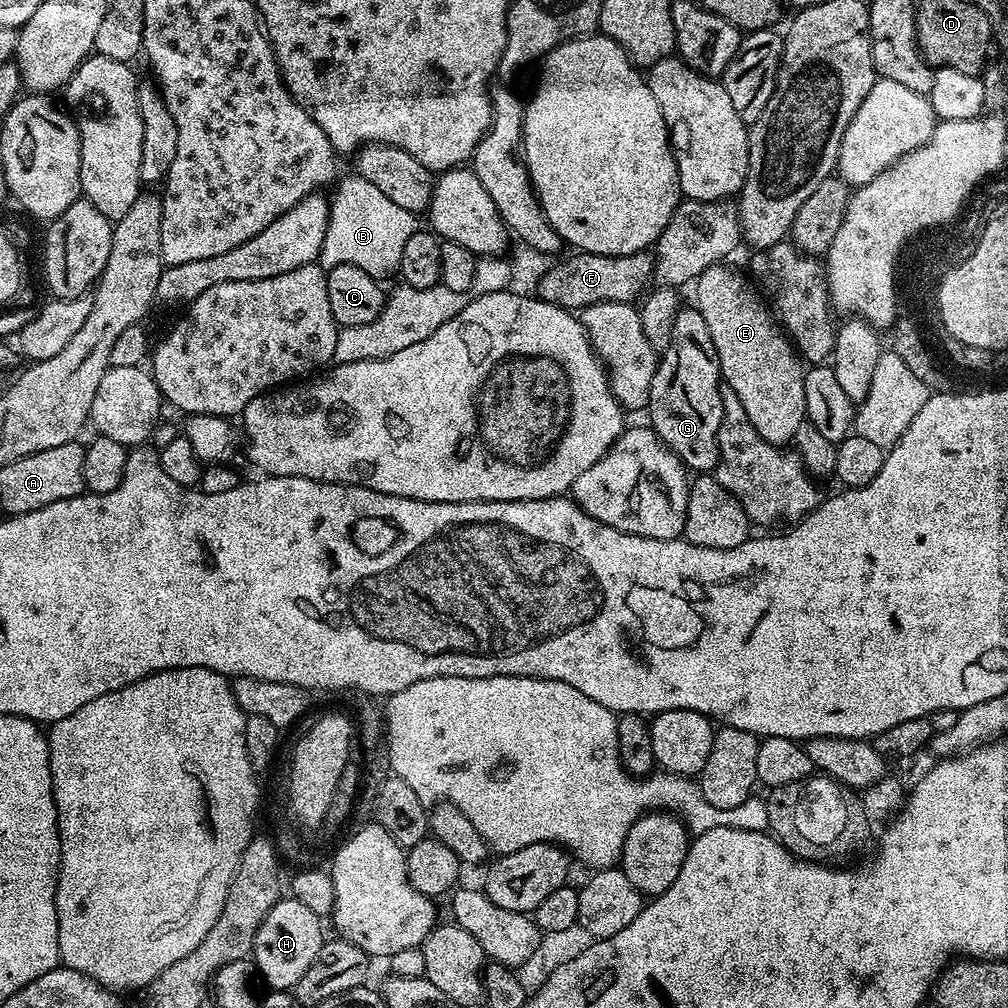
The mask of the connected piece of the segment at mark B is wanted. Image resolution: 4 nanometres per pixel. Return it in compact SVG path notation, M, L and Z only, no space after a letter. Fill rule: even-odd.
M359 174L351 175L344 181L341 179L335 185L336 193L330 196L329 224L326 226L325 241L322 242L318 260L325 269L349 264L358 266L358 270L366 270L366 274L371 276L385 278L399 269L402 249L410 234L418 231L418 216L390 202L390 198L366 182L366 178Z

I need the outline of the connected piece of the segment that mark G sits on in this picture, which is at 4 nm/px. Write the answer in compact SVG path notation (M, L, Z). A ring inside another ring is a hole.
M682 306L674 318L674 330L668 347L663 349L658 360L658 367L650 386L646 415L647 423L656 431L660 441L682 461L685 468L696 474L711 473L720 461L718 430L722 426L724 413L721 383L720 363L716 357L714 342L710 338L710 330L706 326L706 318L702 318L695 306Z

